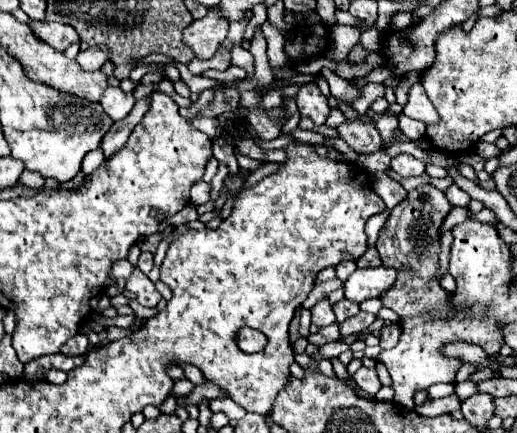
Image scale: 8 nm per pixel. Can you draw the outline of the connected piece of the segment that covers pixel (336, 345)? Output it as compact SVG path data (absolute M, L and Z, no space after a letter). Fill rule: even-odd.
M334 341L334 343L328 343L324 347L320 347L320 351L316 355L312 355L312 359L324 359L328 355L340 355L340 351L346 351L348 345L346 343L340 343L340 341Z

